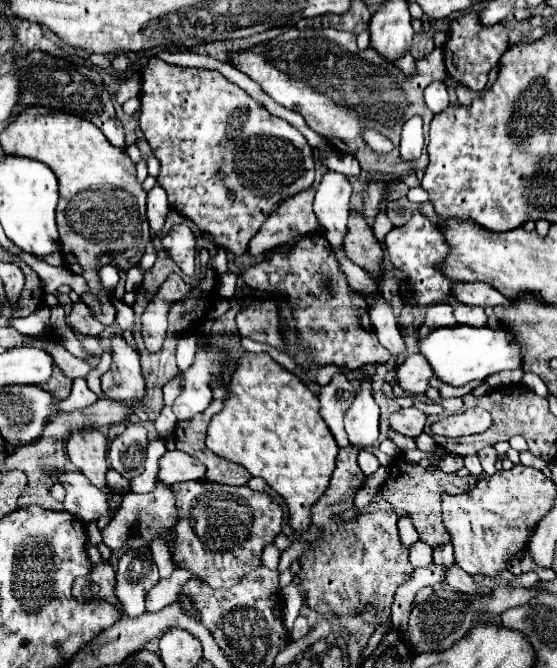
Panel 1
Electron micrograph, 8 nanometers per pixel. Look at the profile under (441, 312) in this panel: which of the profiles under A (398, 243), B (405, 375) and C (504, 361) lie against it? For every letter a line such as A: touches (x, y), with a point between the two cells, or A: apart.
A: touches (438, 302)
B: apart
C: touches (446, 326)

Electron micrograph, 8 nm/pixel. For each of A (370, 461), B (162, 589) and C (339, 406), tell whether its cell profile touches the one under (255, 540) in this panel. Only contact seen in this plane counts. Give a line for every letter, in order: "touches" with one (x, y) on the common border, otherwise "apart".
A: apart
B: touches (190, 571)
C: apart

